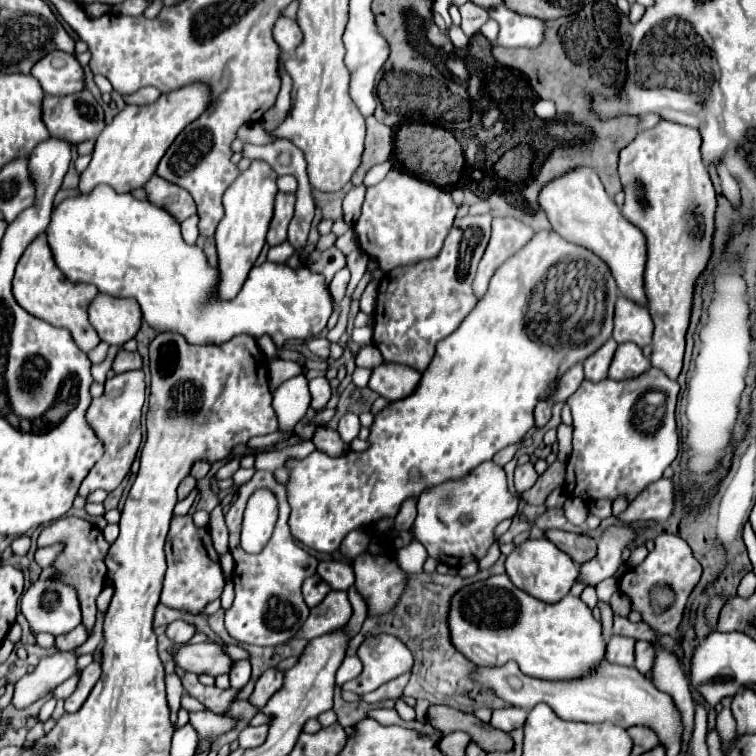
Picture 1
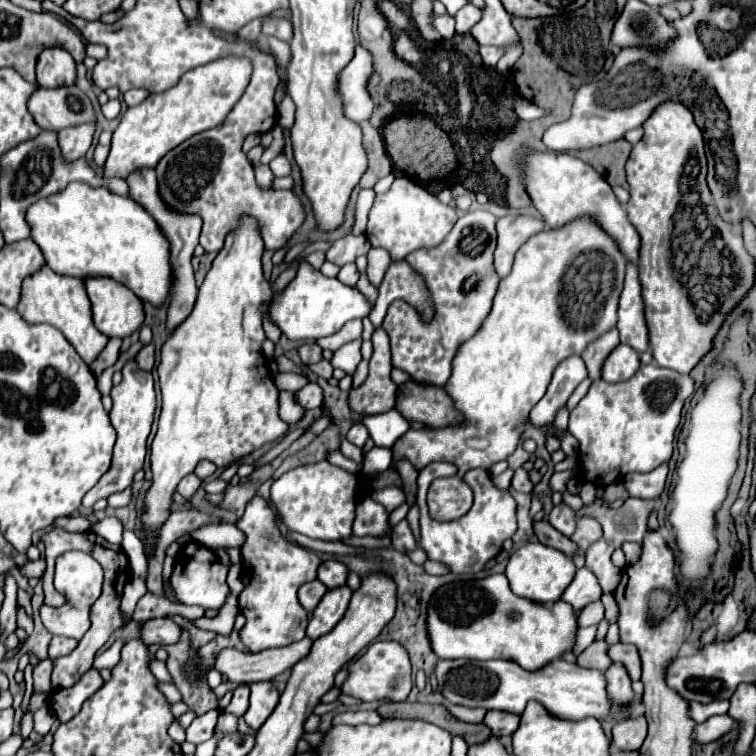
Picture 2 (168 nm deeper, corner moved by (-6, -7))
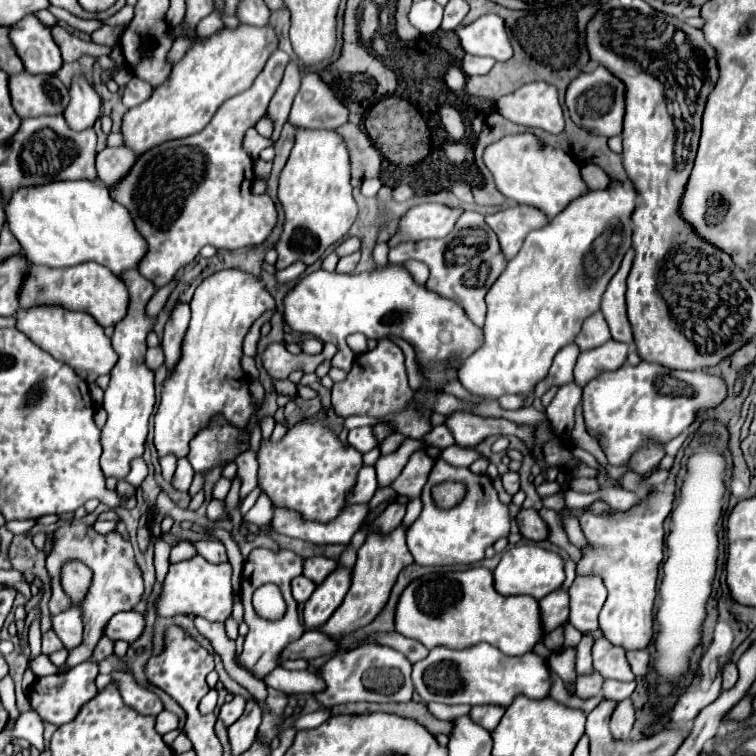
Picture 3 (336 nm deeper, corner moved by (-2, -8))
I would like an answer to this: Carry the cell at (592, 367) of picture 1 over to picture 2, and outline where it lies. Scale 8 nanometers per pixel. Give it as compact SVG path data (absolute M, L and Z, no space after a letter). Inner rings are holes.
M617 329L613 331L607 331L605 335L601 335L601 339L593 341L587 349L585 349L585 355L583 361L587 365L587 371L589 371L589 379L595 381L595 379L601 379L601 367L605 363L605 359L609 357L609 353L619 345L619 335L617 335Z

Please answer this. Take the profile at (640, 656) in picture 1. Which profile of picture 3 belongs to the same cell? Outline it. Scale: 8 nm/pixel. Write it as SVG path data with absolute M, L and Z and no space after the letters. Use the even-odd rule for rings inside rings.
M597 638L591 648L591 654L593 654L593 668L603 678L613 678L613 680L621 680L621 682L635 680L629 664L625 660L625 648L617 648L609 640Z

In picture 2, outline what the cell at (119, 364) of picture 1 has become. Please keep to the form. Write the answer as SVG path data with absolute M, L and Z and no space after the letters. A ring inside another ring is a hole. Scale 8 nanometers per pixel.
M145 345L145 347L137 353L135 361L137 361L137 365L139 365L143 371L151 371L153 365L155 365L155 349L153 349L153 345Z

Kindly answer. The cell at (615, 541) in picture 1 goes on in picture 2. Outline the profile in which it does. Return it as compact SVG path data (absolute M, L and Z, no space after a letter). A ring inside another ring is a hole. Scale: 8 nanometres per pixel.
M581 567L577 571L575 579L571 581L571 585L565 589L561 599L571 603L575 607L575 611L579 611L579 609L583 609L589 603L599 601L601 595L603 595L603 591L601 591L597 575L589 567Z

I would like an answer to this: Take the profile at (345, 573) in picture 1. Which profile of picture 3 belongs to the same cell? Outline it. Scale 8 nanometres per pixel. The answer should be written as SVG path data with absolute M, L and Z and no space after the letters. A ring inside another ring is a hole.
M325 556L305 558L305 562L303 562L303 576L313 580L315 584L321 584L327 578L327 574L335 568L335 564L337 564L335 560L325 558Z

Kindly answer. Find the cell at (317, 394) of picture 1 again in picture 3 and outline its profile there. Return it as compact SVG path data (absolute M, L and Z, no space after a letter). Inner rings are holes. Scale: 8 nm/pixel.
M273 380L273 386L277 390L277 394L287 394L287 396L295 396L297 388L291 380Z

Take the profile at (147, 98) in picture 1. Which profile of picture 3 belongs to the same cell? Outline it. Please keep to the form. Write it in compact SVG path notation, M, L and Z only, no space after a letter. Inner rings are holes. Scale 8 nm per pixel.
M133 76L131 82L125 86L123 104L125 104L127 108L135 108L135 106L139 106L141 102L145 102L145 100L151 96L151 90L153 90L153 86L149 86L145 80Z

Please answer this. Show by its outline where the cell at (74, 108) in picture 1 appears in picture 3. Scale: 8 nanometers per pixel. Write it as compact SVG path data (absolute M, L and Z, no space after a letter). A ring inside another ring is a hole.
M27 70L9 76L9 94L21 118L61 114L69 102L69 90L57 76L29 74Z

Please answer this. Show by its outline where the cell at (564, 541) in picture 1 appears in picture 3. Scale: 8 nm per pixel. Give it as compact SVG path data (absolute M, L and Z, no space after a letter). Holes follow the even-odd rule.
M521 508L519 514L517 514L517 524L519 524L519 532L521 532L523 538L535 540L535 542L547 538L547 526L539 518L537 510L525 510L525 508Z

